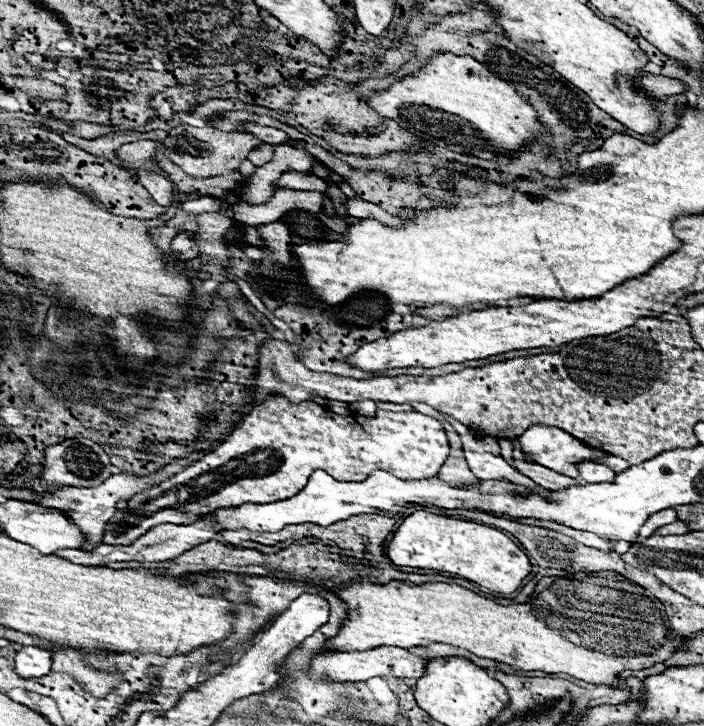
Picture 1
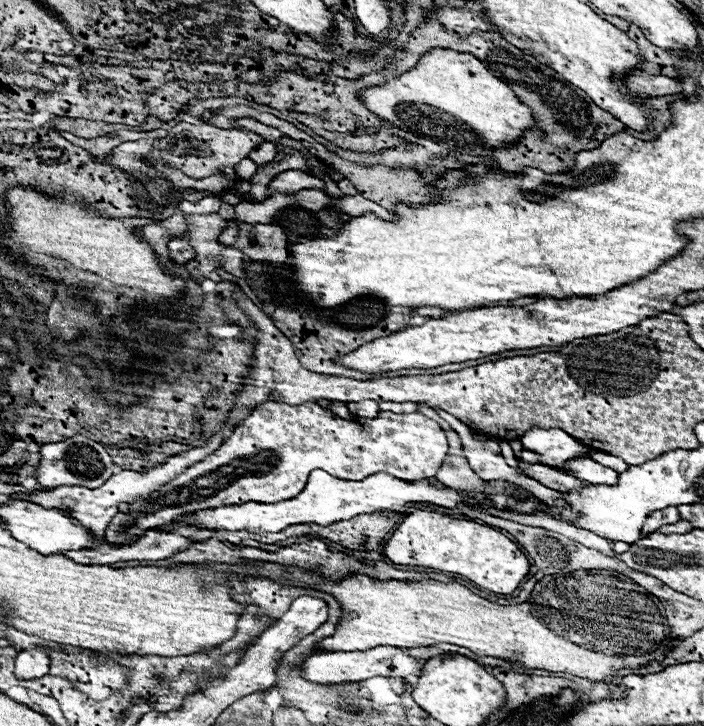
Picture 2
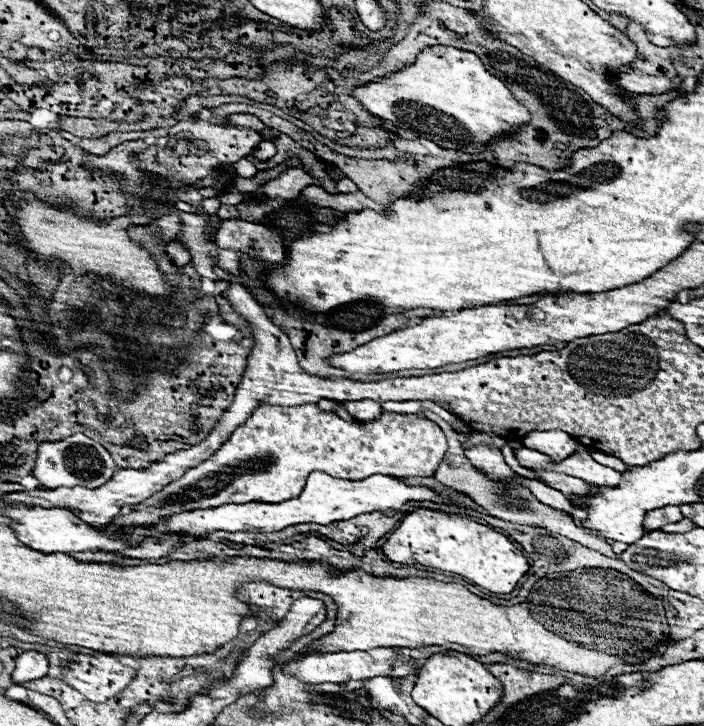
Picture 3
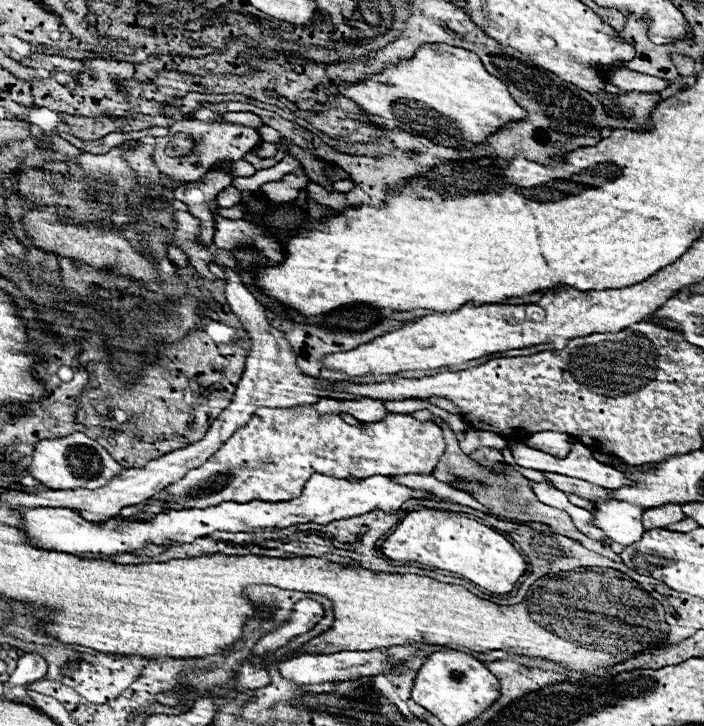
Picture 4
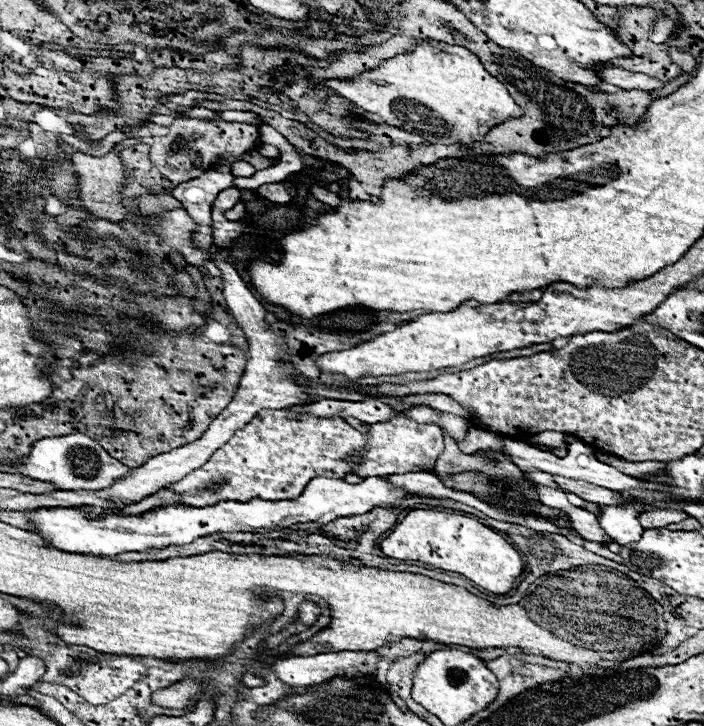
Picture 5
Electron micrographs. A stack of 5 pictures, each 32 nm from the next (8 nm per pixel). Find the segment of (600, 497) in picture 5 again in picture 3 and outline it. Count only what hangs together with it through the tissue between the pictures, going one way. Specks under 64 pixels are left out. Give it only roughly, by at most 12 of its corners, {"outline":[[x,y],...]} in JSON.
{"outline":[[530,468],[540,482],[562,494],[584,496],[592,486],[580,478]]}

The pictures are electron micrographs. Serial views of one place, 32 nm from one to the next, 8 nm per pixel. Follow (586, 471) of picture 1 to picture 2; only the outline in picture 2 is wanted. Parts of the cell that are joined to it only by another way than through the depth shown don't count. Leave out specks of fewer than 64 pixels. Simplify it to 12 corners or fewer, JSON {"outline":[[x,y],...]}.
{"outline":[[586,456],[568,466],[588,484],[612,484],[618,474]]}

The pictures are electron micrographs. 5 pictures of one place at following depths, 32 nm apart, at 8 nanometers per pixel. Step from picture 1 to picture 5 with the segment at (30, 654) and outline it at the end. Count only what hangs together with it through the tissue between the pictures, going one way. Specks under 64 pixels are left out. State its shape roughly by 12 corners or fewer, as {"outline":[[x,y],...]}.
{"outline":[[38,656],[20,658],[2,682],[2,694],[32,688],[46,666]]}

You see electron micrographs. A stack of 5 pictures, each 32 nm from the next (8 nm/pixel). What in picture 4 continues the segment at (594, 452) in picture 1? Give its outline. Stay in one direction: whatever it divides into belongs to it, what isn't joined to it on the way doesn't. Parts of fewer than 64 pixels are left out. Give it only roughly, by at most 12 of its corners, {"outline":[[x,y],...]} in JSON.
{"outline":[[532,432],[526,446],[566,458],[574,444],[564,432]]}

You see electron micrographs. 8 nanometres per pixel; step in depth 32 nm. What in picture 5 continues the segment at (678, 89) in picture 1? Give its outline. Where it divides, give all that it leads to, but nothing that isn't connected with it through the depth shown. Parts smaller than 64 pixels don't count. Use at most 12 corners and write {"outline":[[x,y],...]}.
{"outline":[[612,66],[598,68],[604,84],[652,92],[666,86],[658,78]]}

